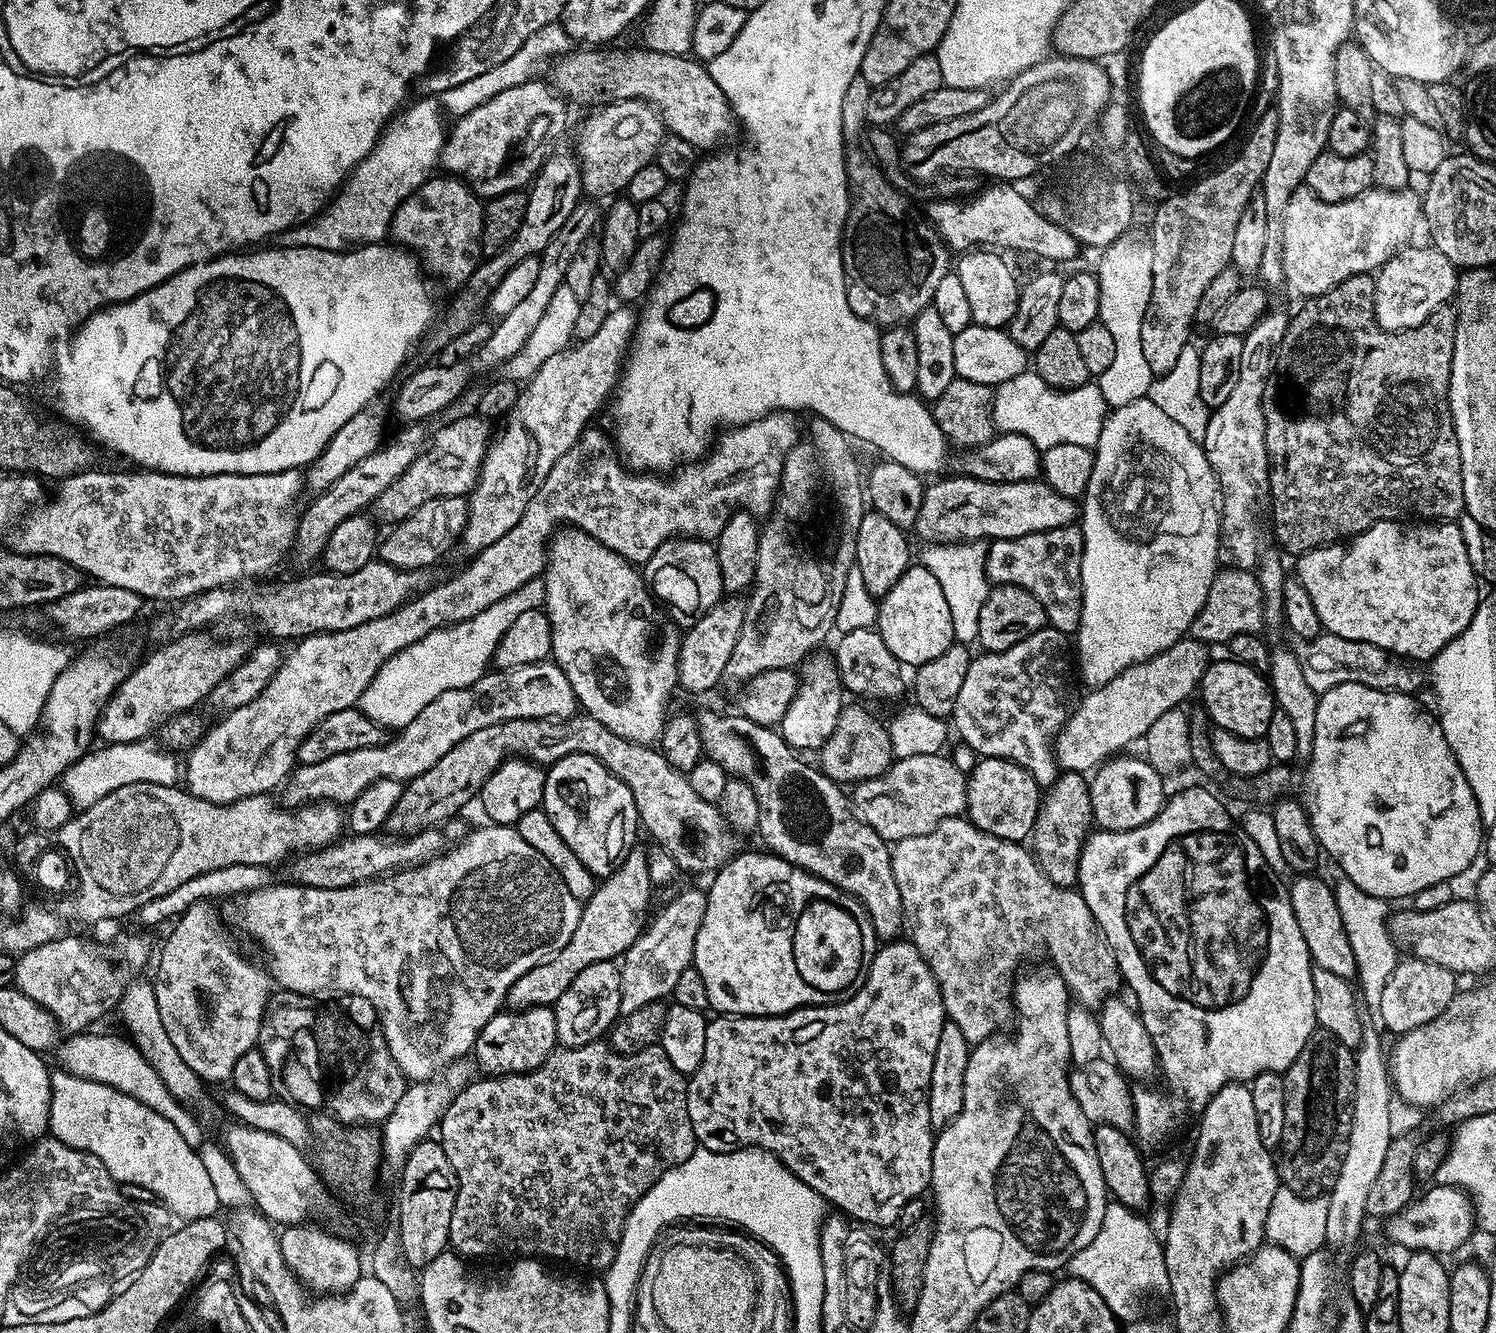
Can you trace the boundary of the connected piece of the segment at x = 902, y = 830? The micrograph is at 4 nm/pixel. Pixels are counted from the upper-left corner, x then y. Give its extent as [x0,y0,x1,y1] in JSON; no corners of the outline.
[850,754,968,842]

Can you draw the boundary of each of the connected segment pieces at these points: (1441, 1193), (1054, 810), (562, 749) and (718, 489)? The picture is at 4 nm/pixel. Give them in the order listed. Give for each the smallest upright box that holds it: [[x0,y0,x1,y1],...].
[[1383,1183,1477,1254],[1030,771,1094,888],[386,714,737,873],[182,412,798,804]]

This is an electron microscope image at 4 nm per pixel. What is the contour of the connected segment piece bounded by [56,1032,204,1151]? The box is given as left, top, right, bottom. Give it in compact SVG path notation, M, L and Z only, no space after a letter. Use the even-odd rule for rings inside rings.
M83 1032L69 1035L56 1050L56 1055L61 1062L61 1069L70 1072L76 1077L86 1078L88 1081L102 1082L103 1085L118 1090L120 1093L128 1093L130 1097L161 1114L162 1118L169 1120L186 1144L191 1149L199 1151L204 1142L204 1130L201 1124L195 1120L195 1113L187 1105L179 1104L166 1086L163 1085L157 1072L142 1058L140 1051L125 1037L112 1036L110 1034L94 1034L95 1032Z

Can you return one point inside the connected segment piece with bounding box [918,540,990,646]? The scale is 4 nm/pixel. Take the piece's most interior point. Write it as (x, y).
(959, 568)

